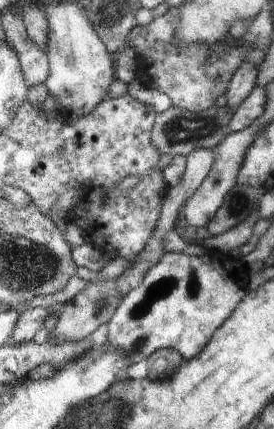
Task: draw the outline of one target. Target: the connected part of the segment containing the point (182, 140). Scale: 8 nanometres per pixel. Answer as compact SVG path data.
M172 105L165 112L162 112L155 125L155 144L166 155L189 155L197 149L208 148L217 151L219 145L226 141L226 138L234 133L231 123L236 111L224 106L219 108L214 106L203 112L193 112L192 110Z

